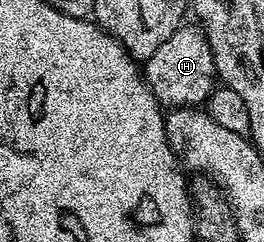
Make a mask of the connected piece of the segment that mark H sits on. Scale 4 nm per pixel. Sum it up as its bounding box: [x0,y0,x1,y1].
[142,24,218,110]

